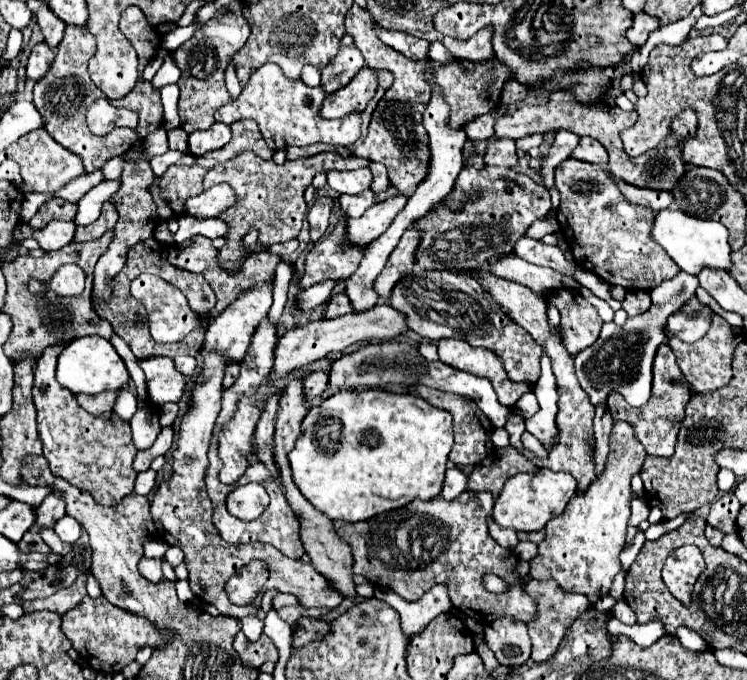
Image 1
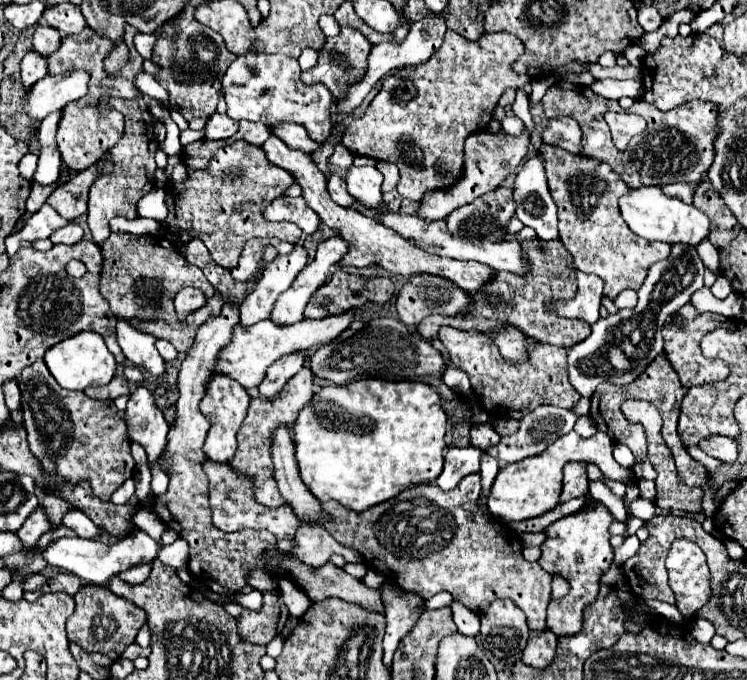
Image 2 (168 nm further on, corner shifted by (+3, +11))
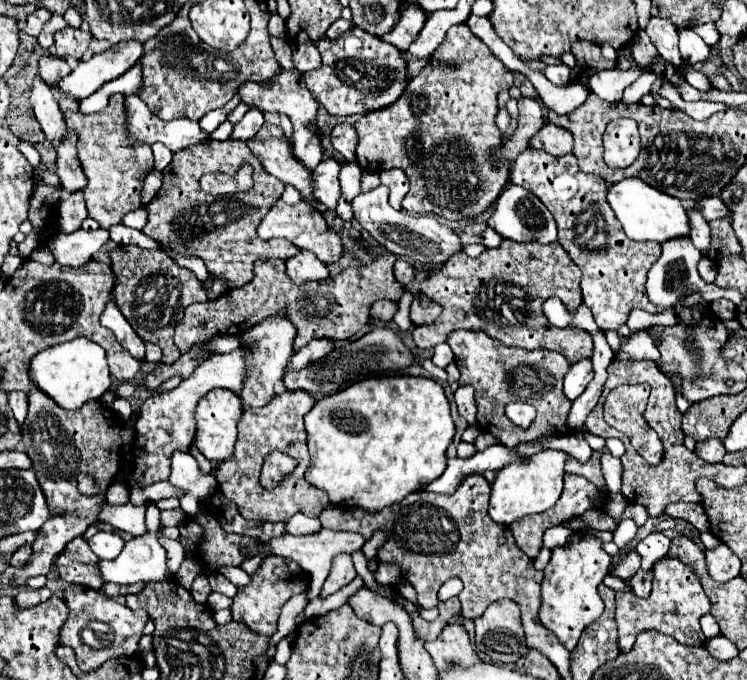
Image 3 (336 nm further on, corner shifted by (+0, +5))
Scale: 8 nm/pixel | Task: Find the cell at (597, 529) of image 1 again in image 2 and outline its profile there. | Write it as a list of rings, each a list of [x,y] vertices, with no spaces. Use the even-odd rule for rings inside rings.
[[[589,496],[589,502],[583,510],[569,514],[565,518],[559,518],[551,526],[547,526],[547,538],[541,544],[541,558],[537,560],[539,566],[547,572],[557,572],[565,576],[571,584],[571,592],[553,602],[553,606],[547,608],[547,626],[557,636],[571,636],[581,630],[583,620],[583,608],[589,606],[599,592],[599,578],[605,574],[613,562],[613,548],[609,544],[611,532],[609,526],[613,524],[613,516],[607,506],[603,506],[599,500],[593,500]]]

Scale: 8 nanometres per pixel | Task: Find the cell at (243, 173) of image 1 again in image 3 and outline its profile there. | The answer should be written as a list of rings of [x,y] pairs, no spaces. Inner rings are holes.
[[[230,138],[226,142],[212,140],[208,146],[190,146],[176,152],[172,164],[162,172],[162,188],[146,206],[148,222],[142,232],[156,240],[160,248],[170,248],[180,256],[202,258],[210,274],[226,280],[228,288],[238,288],[252,280],[256,260],[286,260],[298,252],[290,242],[256,238],[256,226],[260,224],[262,216],[278,202],[280,194],[282,182],[272,178],[260,166],[260,162],[252,158],[246,142]],[[244,162],[252,164],[254,186],[250,192],[238,192],[224,198],[202,192],[200,178],[204,174],[220,172],[222,168],[230,168],[230,164],[242,166]]]

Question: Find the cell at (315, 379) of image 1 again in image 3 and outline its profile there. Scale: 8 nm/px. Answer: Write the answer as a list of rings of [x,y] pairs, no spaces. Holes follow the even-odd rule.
[[[282,392],[278,394],[268,406],[264,408],[248,408],[244,410],[238,422],[238,438],[234,444],[234,454],[230,460],[224,460],[216,468],[216,480],[220,492],[238,506],[238,512],[246,520],[256,522],[286,522],[294,514],[302,512],[310,518],[318,518],[322,508],[328,504],[328,494],[304,480],[304,472],[310,464],[308,446],[306,446],[306,430],[304,430],[304,416],[314,406],[314,400],[308,392]],[[272,450],[286,452],[298,460],[298,468],[294,470],[292,478],[278,486],[276,490],[264,490],[258,482],[260,468]]]

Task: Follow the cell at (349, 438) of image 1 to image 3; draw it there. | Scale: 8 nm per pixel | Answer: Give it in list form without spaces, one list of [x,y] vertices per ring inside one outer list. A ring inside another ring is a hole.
[[[372,376],[318,400],[304,416],[312,468],[306,480],[328,492],[336,506],[358,506],[370,512],[400,502],[412,492],[422,490],[428,482],[446,470],[446,448],[454,438],[450,404],[442,384],[422,376]]]

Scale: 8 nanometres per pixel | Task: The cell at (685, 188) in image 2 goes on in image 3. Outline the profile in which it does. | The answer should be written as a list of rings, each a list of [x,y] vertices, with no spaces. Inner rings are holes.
[[[720,196],[704,198],[704,200],[696,202],[696,206],[700,206],[700,210],[704,210],[704,218],[708,218],[708,220],[716,220],[716,218],[730,218],[730,208],[722,202],[722,198],[720,198]]]

